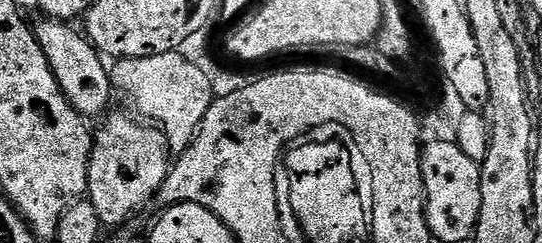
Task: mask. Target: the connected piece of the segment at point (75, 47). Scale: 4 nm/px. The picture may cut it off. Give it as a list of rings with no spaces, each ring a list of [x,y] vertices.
[[[41,18],[38,24],[32,25],[33,33],[37,36],[39,46],[47,58],[67,102],[71,102],[73,109],[86,118],[97,115],[100,117],[110,111],[109,99],[115,96],[110,80],[110,69],[84,31],[77,29],[76,32],[73,28],[76,27],[72,23],[48,18]]]

